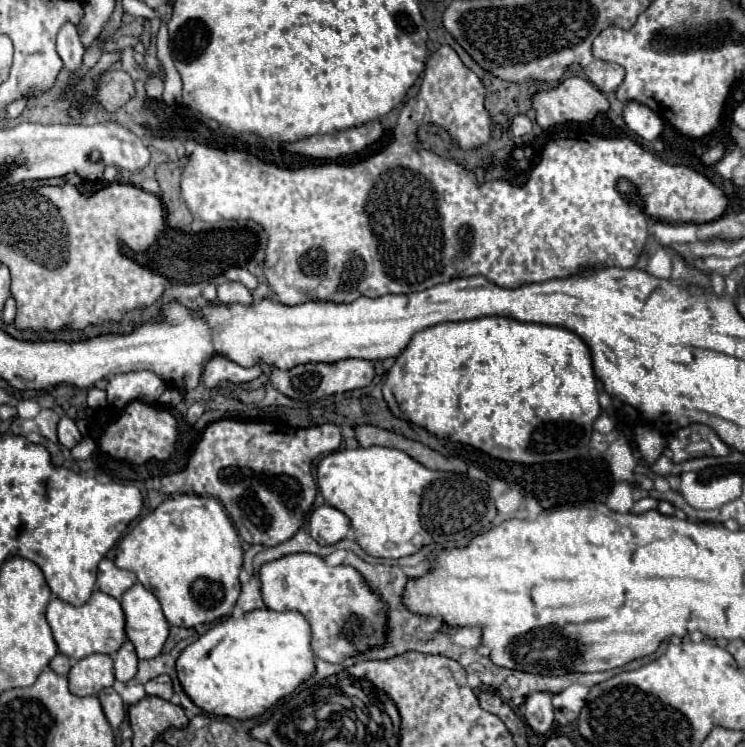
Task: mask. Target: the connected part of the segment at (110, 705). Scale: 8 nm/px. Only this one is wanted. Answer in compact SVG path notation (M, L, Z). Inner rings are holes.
M103 688L99 692L99 700L101 700L103 712L105 712L109 724L113 728L117 728L123 722L123 718L125 718L125 704L123 704L121 696L113 688Z

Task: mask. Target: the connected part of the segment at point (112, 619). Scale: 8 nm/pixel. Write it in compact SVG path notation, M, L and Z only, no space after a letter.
M93 592L89 602L83 606L71 606L59 598L53 598L47 606L47 622L53 630L53 638L57 642L59 652L67 654L71 660L81 660L91 654L109 654L113 656L121 644L127 640L125 636L125 616L117 598L105 592Z

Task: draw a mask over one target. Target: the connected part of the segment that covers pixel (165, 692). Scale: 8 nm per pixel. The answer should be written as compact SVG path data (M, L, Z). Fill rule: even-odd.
M159 676L157 680L147 682L145 690L151 696L159 696L163 700L171 700L171 696L173 696L173 682L171 682L169 676Z

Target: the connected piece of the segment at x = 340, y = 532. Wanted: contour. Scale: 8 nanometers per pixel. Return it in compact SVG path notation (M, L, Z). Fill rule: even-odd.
M323 504L309 516L309 532L321 546L337 544L349 534L349 518L341 510Z

